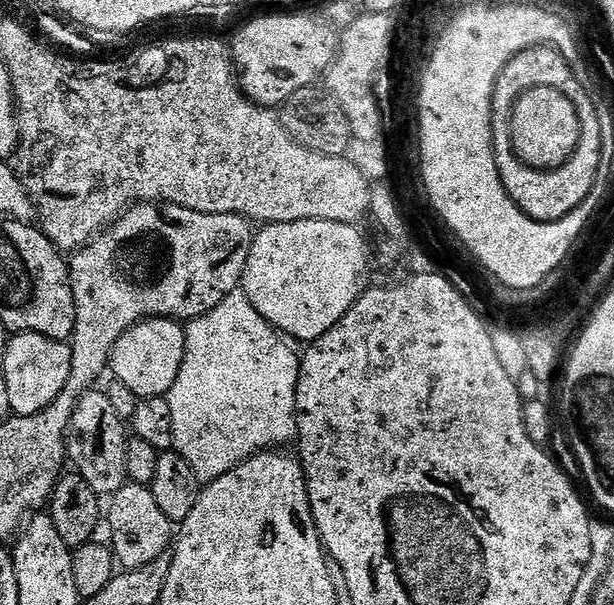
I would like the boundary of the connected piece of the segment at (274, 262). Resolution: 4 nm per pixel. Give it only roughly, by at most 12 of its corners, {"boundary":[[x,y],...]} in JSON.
{"boundary":[[270,223],[241,292],[309,343],[361,299],[353,224]]}

